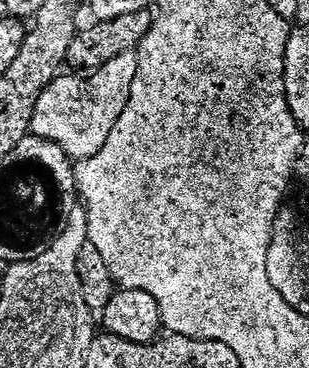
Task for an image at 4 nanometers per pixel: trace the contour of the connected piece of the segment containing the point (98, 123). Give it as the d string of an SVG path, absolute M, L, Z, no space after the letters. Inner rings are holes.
M129 50L121 52L87 75L63 72L54 76L52 82L40 92L32 108L30 133L55 142L70 159L85 159L95 155L107 140L111 127L130 96L137 58L136 51Z

